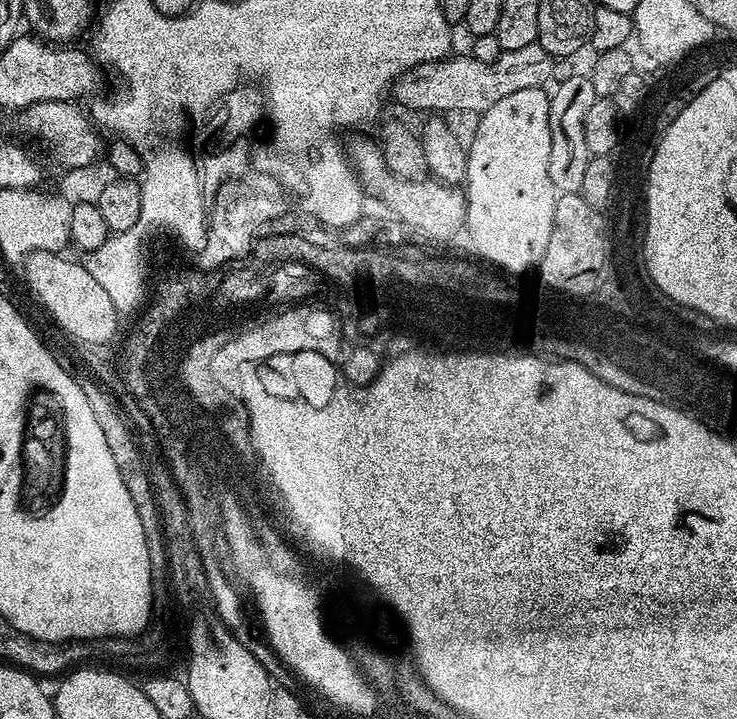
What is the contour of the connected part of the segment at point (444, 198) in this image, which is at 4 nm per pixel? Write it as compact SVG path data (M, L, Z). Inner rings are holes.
M356 140L350 144L350 163L356 170L360 183L369 193L381 196L392 212L409 228L417 228L432 240L444 240L466 224L466 196L459 187L441 184L435 178L402 180L395 176L384 161L379 143L372 140Z

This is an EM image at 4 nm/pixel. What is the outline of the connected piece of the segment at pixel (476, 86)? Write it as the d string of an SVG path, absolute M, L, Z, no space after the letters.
M538 43L531 44L530 46L522 46L519 50L510 50L509 52L501 52L500 57L494 62L478 62L471 54L464 54L464 56L449 55L442 60L428 60L425 64L414 66L410 70L406 70L401 76L396 77L390 85L390 96L397 100L404 108L421 108L422 111L428 112L433 108L433 113L444 114L440 112L476 112L475 114L482 114L486 110L490 110L490 106L494 106L494 102L502 102L502 98L507 98L509 94L518 94L518 90L526 90L530 88L541 88L549 81L549 70L551 61L549 54Z

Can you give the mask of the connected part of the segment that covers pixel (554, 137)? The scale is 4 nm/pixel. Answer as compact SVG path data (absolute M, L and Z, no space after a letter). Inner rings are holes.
M577 74L566 82L555 85L550 92L550 182L556 187L557 193L576 194L582 186L582 178L586 174L586 166L590 159L586 150L586 110L594 106L598 99L591 79L587 75Z

